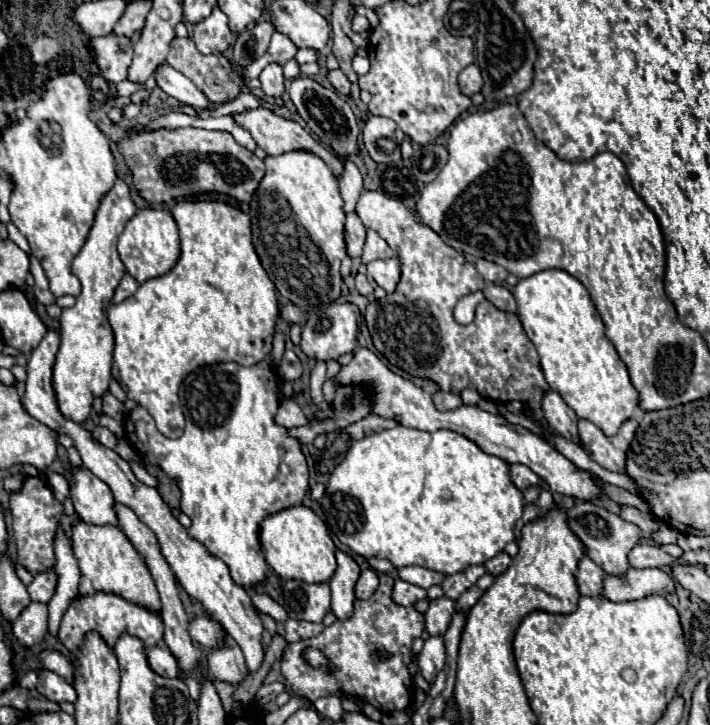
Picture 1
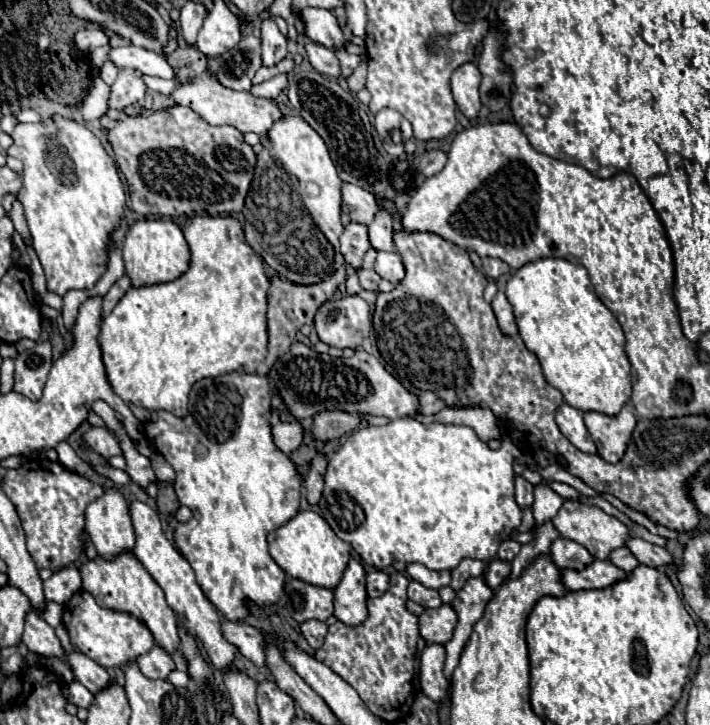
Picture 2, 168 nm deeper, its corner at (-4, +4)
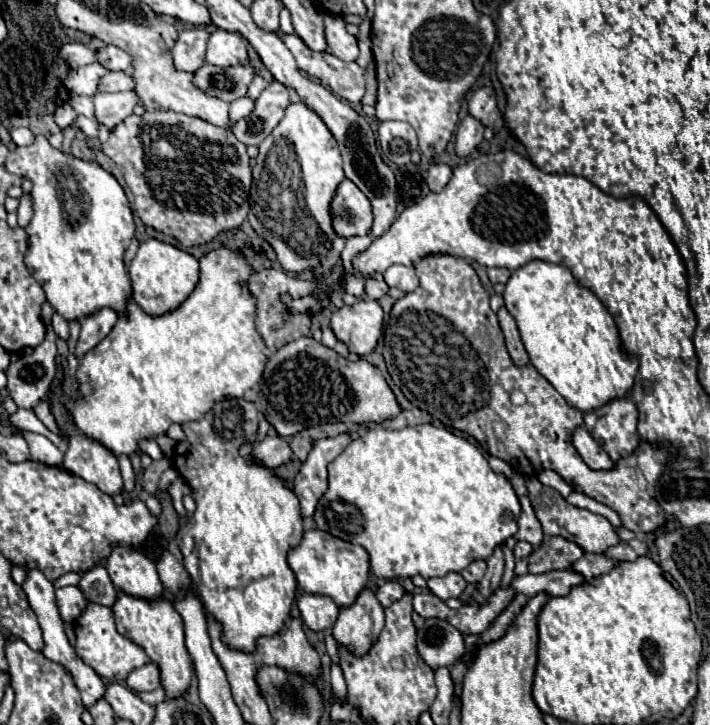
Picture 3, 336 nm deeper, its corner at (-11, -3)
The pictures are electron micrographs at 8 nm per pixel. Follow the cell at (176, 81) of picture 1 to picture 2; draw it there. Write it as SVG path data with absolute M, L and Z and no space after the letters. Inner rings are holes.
M115 47L109 53L109 59L113 63L117 63L119 67L133 67L139 69L145 75L153 75L153 77L161 77L161 79L175 79L177 71L175 67L159 53L149 51L145 47Z

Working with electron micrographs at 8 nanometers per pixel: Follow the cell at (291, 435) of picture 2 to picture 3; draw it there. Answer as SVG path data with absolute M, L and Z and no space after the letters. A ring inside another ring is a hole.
M266 436L260 444L254 446L250 458L266 468L278 468L280 464L286 464L292 460L292 450L288 448L288 442L280 436Z

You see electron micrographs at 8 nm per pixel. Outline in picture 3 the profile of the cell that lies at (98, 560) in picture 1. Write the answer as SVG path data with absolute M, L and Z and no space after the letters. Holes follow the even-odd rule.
M120 592L112 612L116 616L116 626L122 632L122 636L130 638L134 644L144 648L148 658L158 666L166 700L186 696L190 688L190 680L192 680L192 660L184 646L184 624L180 616L176 616L176 610L172 608L172 604L168 604L166 598L148 602L148 600L140 600Z

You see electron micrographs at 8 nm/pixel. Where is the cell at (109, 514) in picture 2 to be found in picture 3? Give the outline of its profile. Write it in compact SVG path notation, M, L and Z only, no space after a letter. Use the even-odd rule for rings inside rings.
M116 546L108 556L106 570L114 586L140 600L158 600L166 596L166 588L158 578L156 564L138 550Z

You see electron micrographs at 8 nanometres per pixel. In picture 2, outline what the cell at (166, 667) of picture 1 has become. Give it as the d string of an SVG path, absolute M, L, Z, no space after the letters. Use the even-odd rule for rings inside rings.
M153 647L149 653L137 659L141 673L149 679L167 679L167 675L175 669L175 661L163 647Z

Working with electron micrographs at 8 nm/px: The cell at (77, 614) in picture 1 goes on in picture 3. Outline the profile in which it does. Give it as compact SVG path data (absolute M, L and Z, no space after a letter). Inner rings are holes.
M88 604L86 612L74 622L76 628L76 654L104 680L104 682L124 682L134 668L148 664L146 652L136 646L126 636L118 634L114 614L110 608L100 604Z

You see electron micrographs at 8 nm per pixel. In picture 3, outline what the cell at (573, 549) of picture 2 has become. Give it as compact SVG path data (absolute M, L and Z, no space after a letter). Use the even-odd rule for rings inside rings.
M548 536L540 548L530 556L516 562L516 576L522 574L544 574L550 570L568 570L572 560L580 560L582 548L562 536Z

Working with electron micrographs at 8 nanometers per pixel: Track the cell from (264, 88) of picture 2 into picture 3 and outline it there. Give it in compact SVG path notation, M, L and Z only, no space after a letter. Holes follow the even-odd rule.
M250 98L234 100L234 102L230 104L230 114L228 114L230 122L238 122L240 118L248 118L250 112L252 112L252 108L254 108L254 100L250 100Z

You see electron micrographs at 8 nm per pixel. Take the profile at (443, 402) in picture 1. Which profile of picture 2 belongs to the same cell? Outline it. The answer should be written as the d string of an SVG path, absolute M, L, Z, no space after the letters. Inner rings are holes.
M423 391L419 395L419 401L421 401L423 415L435 415L435 413L439 413L445 407L445 401L433 391Z

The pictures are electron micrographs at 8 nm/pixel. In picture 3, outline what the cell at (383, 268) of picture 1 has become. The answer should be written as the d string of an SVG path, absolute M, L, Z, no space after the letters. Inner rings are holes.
M390 266L384 272L384 280L390 288L398 288L402 292L412 292L418 288L418 276L412 266Z

